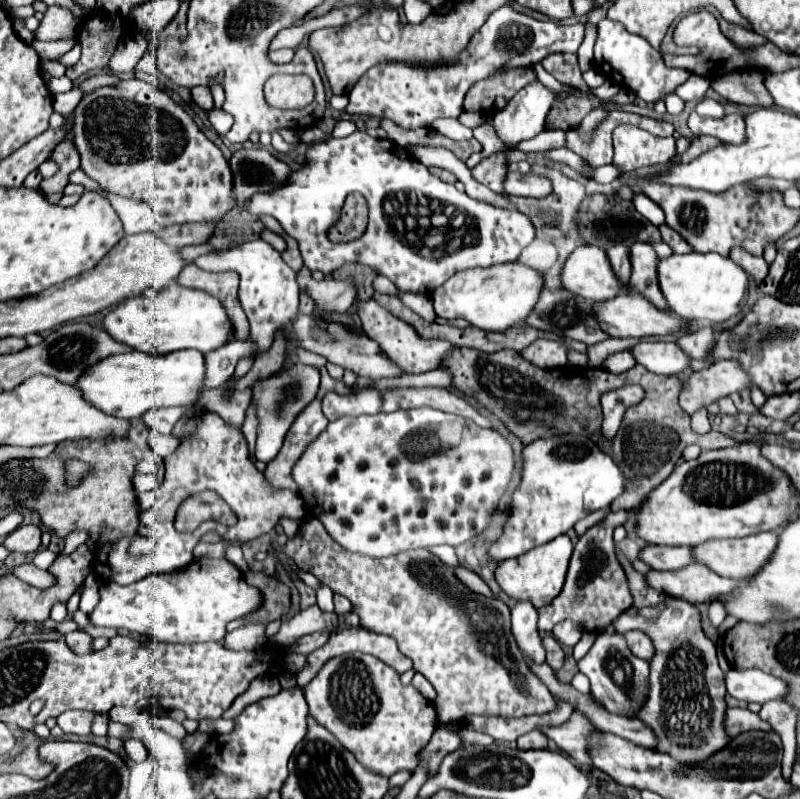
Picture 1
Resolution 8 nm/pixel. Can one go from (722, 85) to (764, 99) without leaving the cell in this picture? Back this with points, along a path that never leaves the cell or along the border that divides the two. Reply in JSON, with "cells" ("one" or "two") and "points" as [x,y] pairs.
{"cells":"one","points":[[743,93]]}

